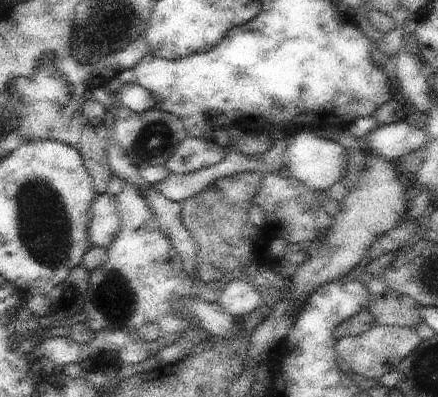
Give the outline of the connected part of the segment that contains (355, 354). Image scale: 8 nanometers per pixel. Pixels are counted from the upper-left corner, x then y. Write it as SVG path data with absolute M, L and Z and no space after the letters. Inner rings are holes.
M373 325L370 330L356 336L347 336L336 340L336 353L345 361L351 371L367 379L379 379L391 373L411 353L422 339L415 328Z

